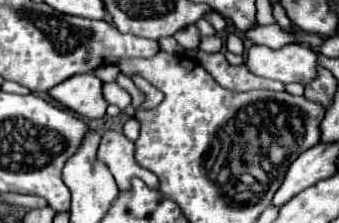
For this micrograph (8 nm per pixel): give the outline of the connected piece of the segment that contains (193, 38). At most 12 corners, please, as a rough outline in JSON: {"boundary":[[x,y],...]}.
{"boundary":[[196,25],[180,29],[174,37],[184,49],[198,49]]}

